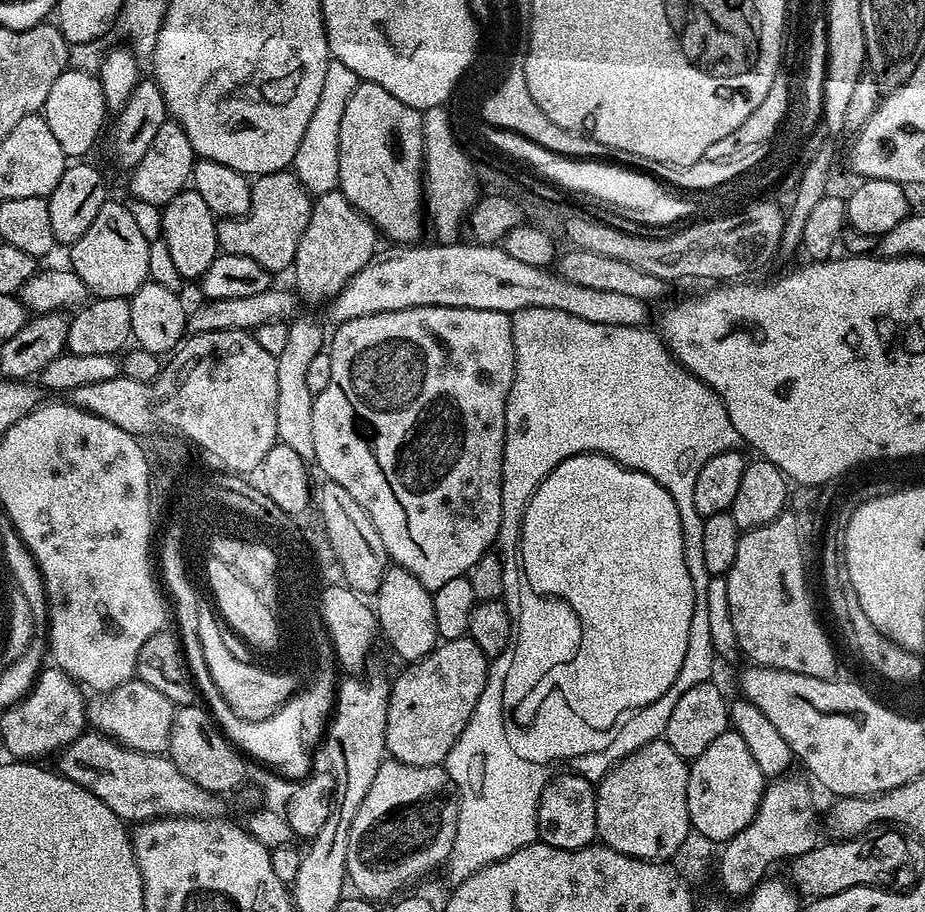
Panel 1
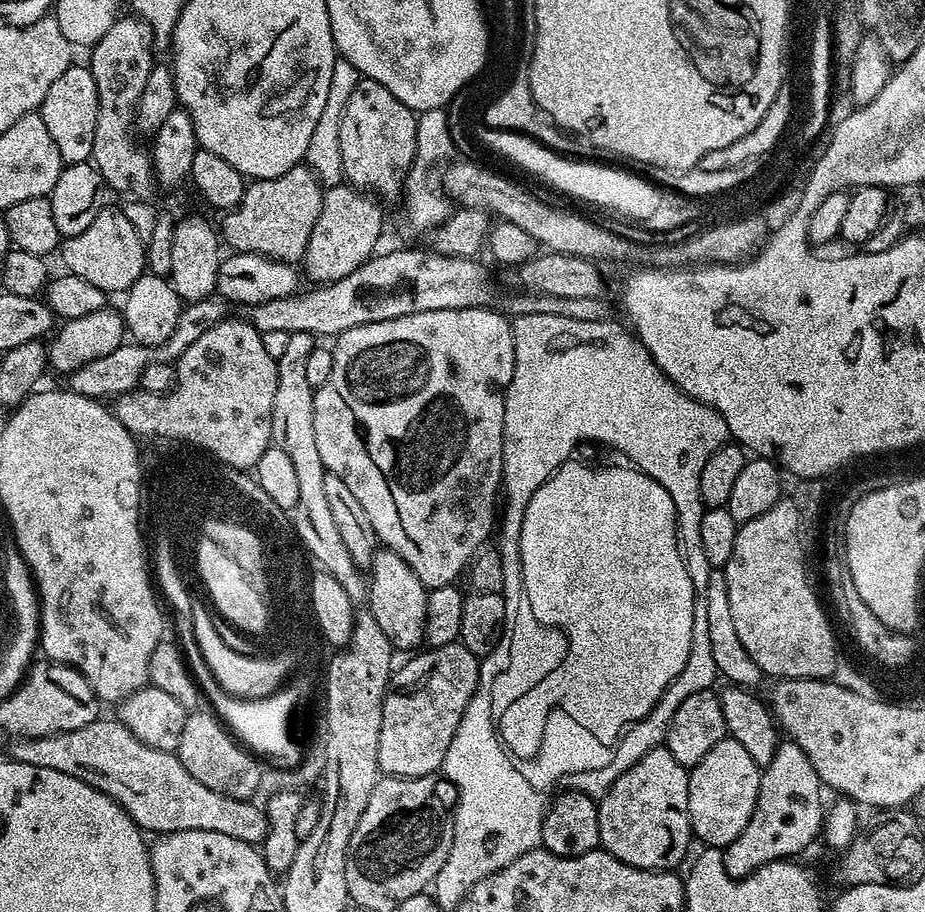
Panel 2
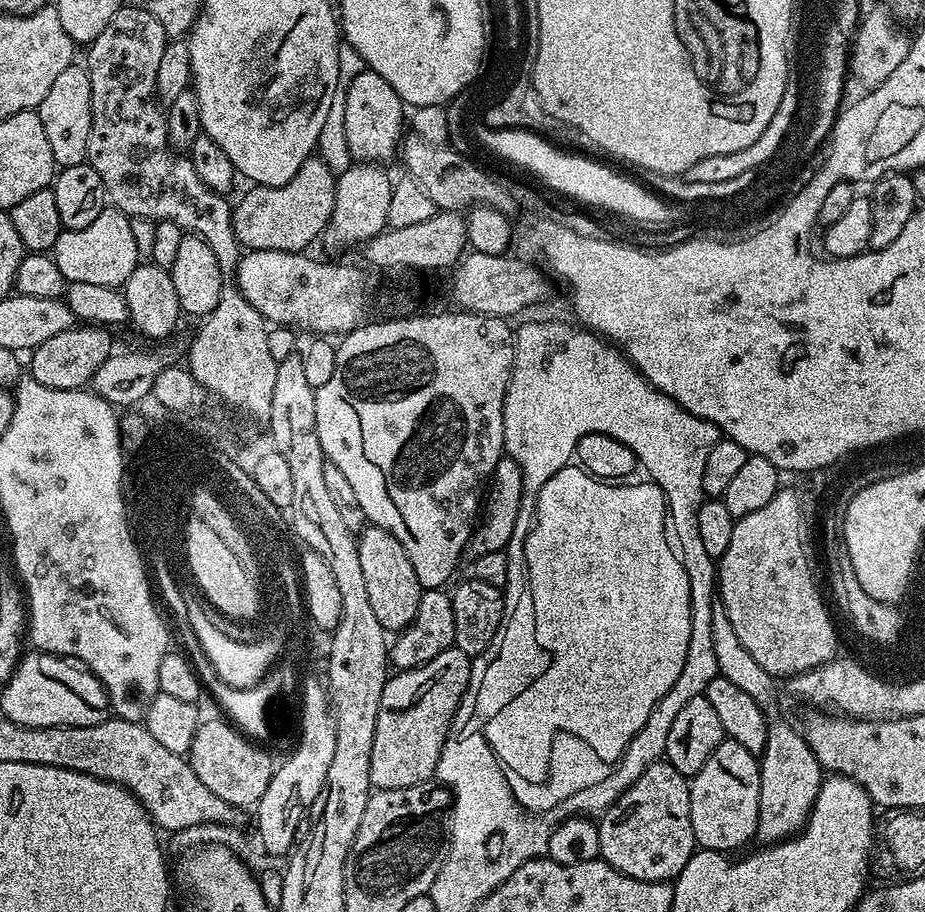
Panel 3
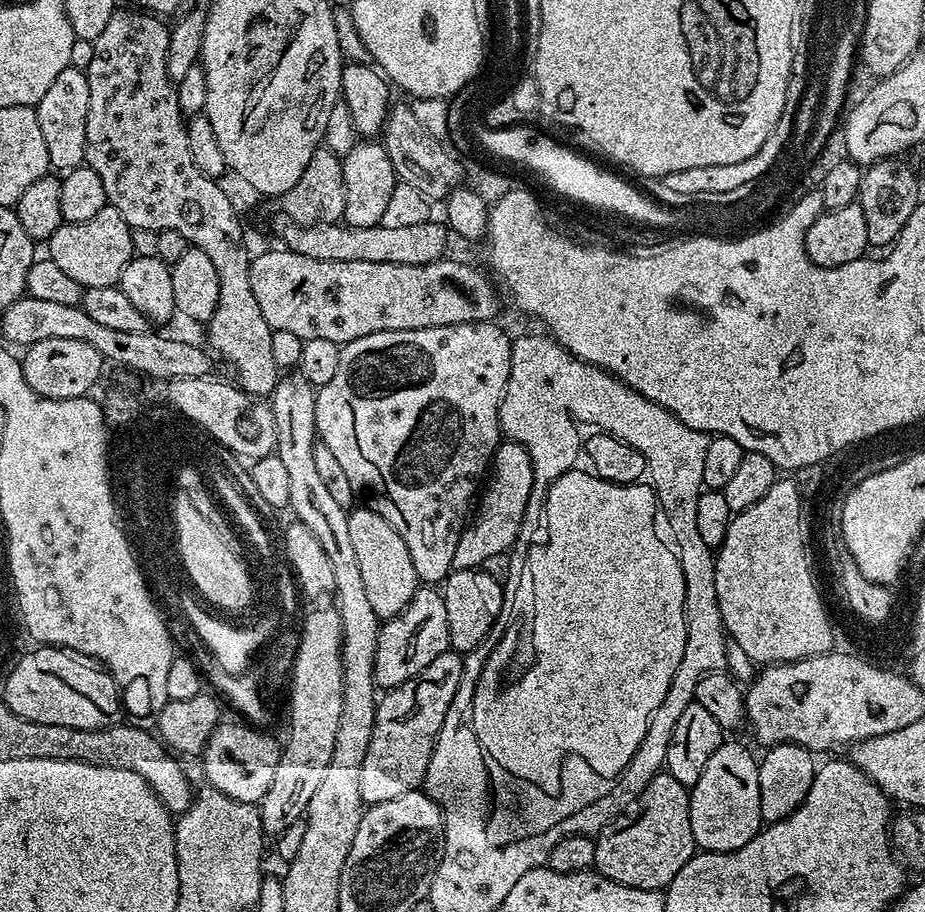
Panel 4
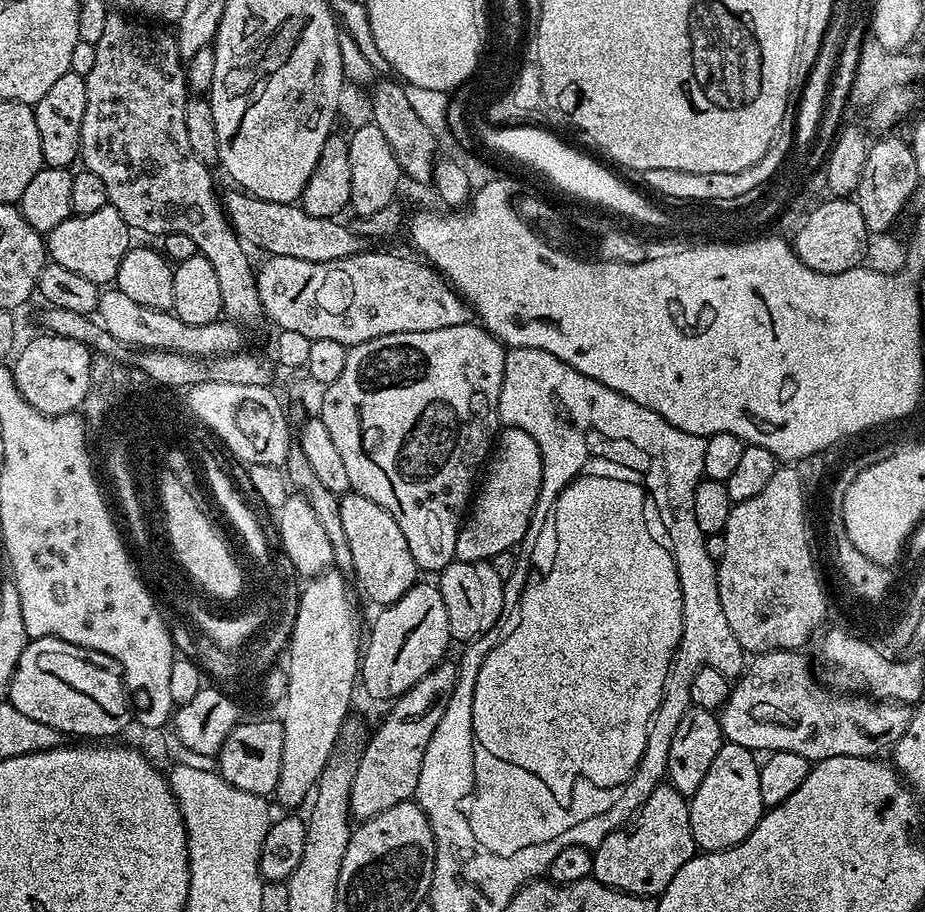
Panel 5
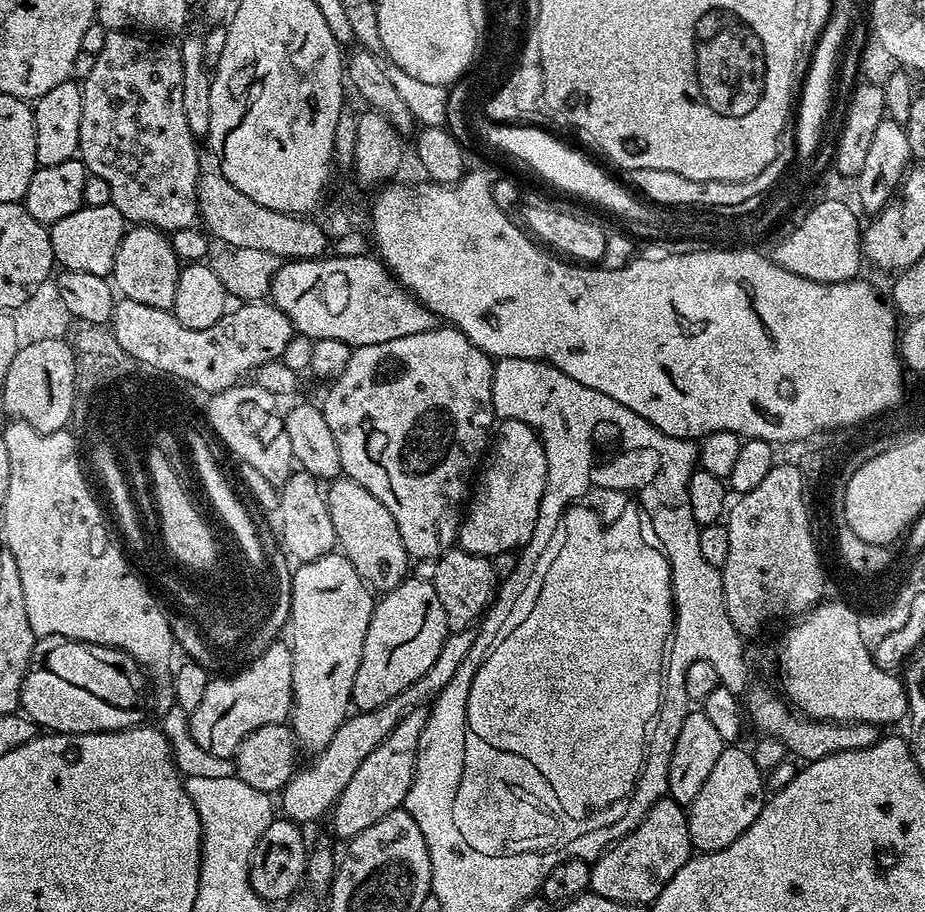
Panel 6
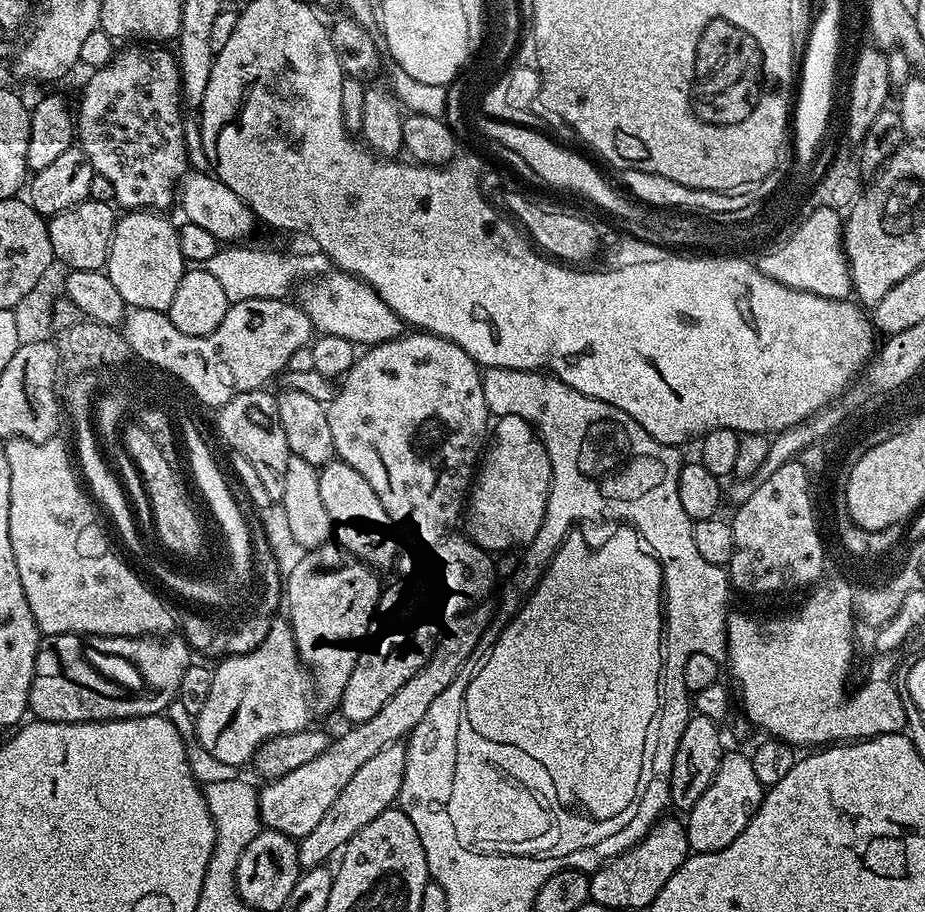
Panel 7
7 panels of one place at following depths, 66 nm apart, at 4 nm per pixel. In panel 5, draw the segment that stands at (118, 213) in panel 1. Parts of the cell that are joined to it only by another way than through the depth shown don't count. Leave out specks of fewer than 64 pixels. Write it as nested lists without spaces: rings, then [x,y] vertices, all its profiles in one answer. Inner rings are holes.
[[[108,203],[94,214],[73,214],[66,218],[66,222],[54,226],[54,230],[46,233],[46,252],[51,263],[66,266],[66,270],[82,274],[82,278],[90,278],[90,282],[98,286],[108,286],[115,281],[122,258],[126,258],[130,247],[128,236],[130,229],[122,214]]]

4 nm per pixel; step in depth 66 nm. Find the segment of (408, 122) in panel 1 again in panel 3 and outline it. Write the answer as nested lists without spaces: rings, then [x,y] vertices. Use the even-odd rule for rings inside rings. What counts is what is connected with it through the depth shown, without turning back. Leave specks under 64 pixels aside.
[[[367,68],[362,73],[358,74],[356,78],[354,78],[353,82],[350,82],[347,88],[347,98],[346,98],[346,109],[345,109],[345,129],[346,129],[346,142],[348,147],[350,148],[350,152],[353,156],[353,159],[358,162],[365,163],[385,163],[384,160],[390,159],[396,152],[398,152],[399,146],[401,145],[404,130],[402,130],[403,126],[406,126],[406,112],[404,116],[404,111],[406,111],[406,106],[401,99],[401,97],[397,94],[397,91],[393,89],[392,86],[381,75],[374,74],[371,69]]]

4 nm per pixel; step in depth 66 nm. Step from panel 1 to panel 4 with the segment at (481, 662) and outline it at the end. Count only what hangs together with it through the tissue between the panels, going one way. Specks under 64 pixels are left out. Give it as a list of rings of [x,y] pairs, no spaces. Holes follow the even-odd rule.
[[[455,650],[438,654],[422,674],[402,682],[397,688],[387,689],[379,697],[370,750],[366,750],[366,759],[362,761],[361,789],[365,805],[390,802],[390,798],[410,794],[423,785],[430,754],[434,754],[436,735],[446,722],[454,694],[458,694],[466,680],[464,660]]]

